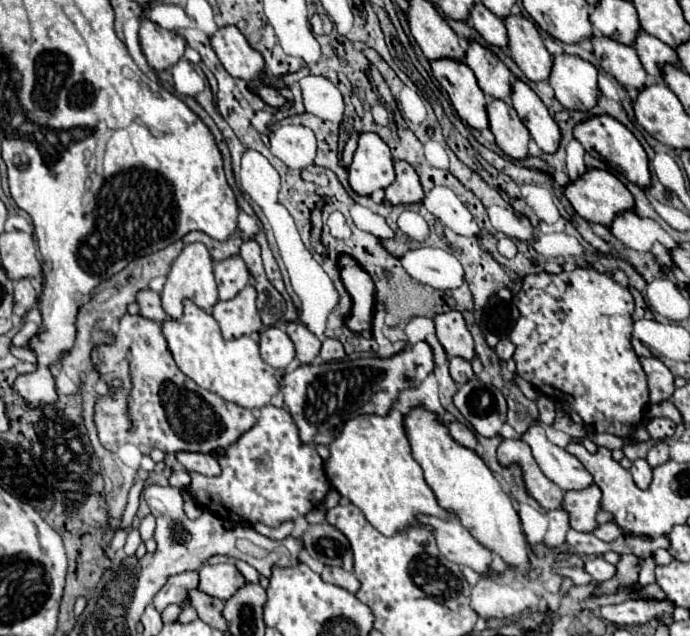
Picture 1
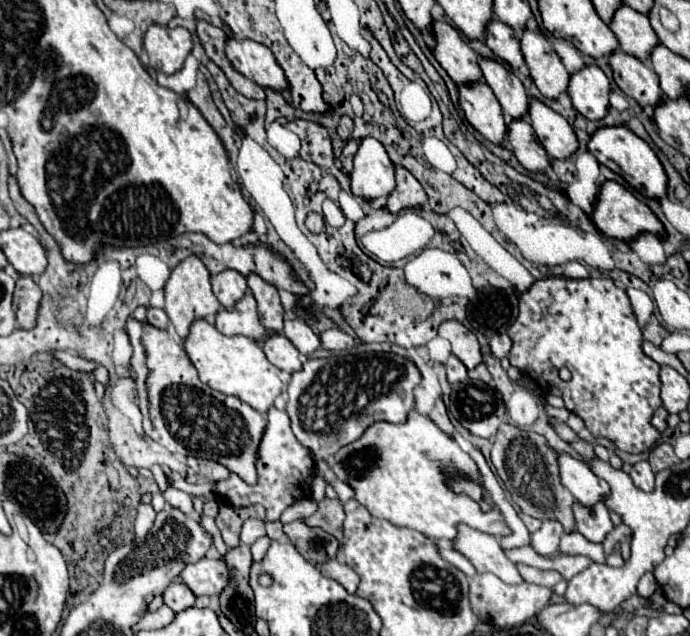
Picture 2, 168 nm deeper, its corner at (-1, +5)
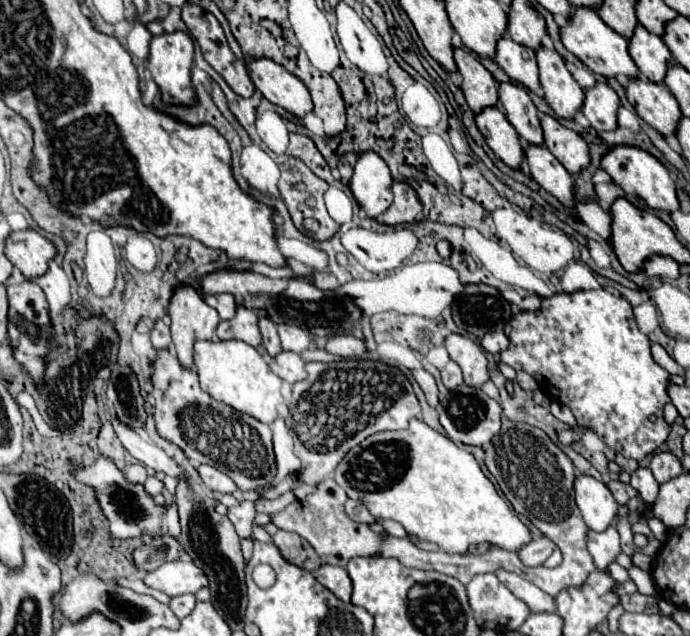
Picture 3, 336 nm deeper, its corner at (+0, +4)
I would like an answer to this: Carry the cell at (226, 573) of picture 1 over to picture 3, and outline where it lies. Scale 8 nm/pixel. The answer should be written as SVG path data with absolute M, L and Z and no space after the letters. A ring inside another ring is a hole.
M172 561L164 563L156 571L150 571L144 575L144 583L148 587L160 589L170 597L184 595L184 593L196 593L202 587L208 587L208 577L200 567L194 565L194 561Z

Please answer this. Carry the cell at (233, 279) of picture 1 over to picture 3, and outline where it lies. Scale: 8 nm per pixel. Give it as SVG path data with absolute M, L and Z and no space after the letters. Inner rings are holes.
M230 293L204 295L204 301L220 313L220 319L232 319L234 313L236 313L236 299Z

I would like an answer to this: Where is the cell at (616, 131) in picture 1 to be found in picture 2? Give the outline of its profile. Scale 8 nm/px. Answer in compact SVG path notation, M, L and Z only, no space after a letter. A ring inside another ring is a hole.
M625 126L599 128L589 140L589 150L591 150L591 154L599 156L601 160L615 162L621 168L621 172L627 178L631 178L637 188L643 190L643 194L647 198L659 200L659 198L667 196L667 174L663 170L663 164L659 162L659 158L651 150L651 146L647 142L643 142L639 136L635 136L629 128L625 128Z

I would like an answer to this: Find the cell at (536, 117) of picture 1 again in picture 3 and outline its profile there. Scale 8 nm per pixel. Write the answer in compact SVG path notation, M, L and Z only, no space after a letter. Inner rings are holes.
M542 115L540 125L544 131L546 149L566 167L566 171L576 175L582 167L590 163L588 145L576 131L560 125L550 115Z

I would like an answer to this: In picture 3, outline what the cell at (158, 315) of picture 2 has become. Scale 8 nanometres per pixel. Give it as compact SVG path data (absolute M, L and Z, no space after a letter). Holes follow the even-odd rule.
M162 319L156 321L156 325L150 331L150 337L152 337L152 345L156 349L168 349L170 347L170 327Z

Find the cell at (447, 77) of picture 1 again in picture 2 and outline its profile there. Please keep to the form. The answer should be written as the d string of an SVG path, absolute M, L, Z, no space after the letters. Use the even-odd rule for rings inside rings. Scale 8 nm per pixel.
M485 82L459 86L459 102L469 124L489 142L501 144L507 136L503 110Z

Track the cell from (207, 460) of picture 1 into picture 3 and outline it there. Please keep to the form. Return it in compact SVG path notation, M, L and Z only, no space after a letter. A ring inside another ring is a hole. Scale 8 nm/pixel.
M200 465L200 467L198 467L198 473L200 473L204 485L206 485L208 489L212 489L212 491L218 491L218 493L232 493L232 491L238 489L236 483L234 483L228 475L224 475L222 471L218 471L216 467Z

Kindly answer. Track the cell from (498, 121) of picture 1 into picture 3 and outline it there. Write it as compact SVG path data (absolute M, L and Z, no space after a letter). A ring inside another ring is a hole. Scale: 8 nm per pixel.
M526 145L524 159L528 163L532 179L546 189L550 195L560 199L566 207L574 205L574 179L564 169L564 165L544 147L544 145Z

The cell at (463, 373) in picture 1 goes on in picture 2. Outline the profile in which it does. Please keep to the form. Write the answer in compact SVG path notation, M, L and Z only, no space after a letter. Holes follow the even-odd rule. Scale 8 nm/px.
M451 356L447 362L445 362L445 368L447 368L447 380L449 384L455 384L455 382L463 382L467 378L467 368L463 366L463 362L455 356Z

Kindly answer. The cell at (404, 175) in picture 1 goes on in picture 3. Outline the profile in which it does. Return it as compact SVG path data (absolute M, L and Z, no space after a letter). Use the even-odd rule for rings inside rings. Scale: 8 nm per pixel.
M394 181L392 191L394 191L394 203L378 217L378 221L386 225L400 225L400 223L412 223L424 219L422 201L410 183Z

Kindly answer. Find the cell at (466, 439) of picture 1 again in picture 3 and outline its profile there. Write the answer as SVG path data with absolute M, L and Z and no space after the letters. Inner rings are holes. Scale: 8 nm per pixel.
M418 369L418 371L412 371L414 373L414 377L416 377L416 381L422 385L422 391L424 391L424 395L426 395L426 399L428 399L428 403L432 405L432 407L438 407L438 387L436 387L436 381L434 381L434 377L426 371L426 369Z

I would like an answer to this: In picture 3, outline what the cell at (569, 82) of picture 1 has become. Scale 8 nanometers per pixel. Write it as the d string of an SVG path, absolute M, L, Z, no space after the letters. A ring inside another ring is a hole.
M596 83L594 87L584 89L584 97L582 113L590 125L598 131L616 129L616 113L620 107L616 91L608 83Z

